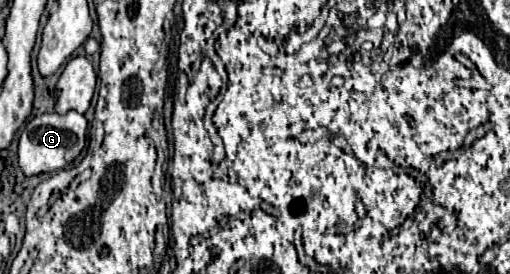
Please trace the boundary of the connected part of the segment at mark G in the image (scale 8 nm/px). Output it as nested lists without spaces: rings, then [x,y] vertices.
[[[75,110],[67,114],[47,112],[47,114],[41,114],[29,120],[19,138],[19,166],[23,174],[35,176],[35,174],[63,170],[67,164],[71,164],[81,154],[85,146],[85,132],[87,132],[87,120],[83,114]]]

